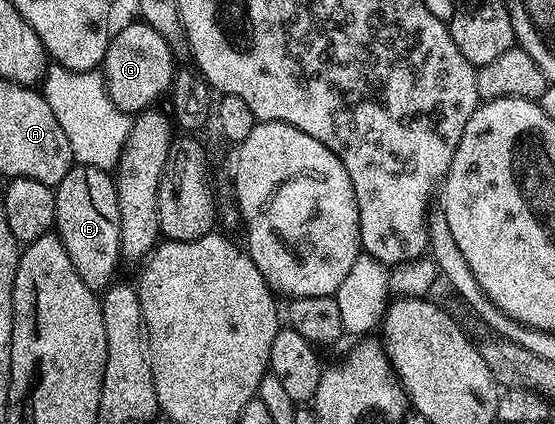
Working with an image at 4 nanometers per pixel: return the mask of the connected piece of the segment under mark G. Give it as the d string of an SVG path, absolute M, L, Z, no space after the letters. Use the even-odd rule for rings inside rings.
M133 21L123 30L113 31L100 73L112 104L116 104L116 108L125 114L137 116L143 110L151 109L157 103L154 101L169 91L176 73L176 59L160 32L154 31L147 22Z

